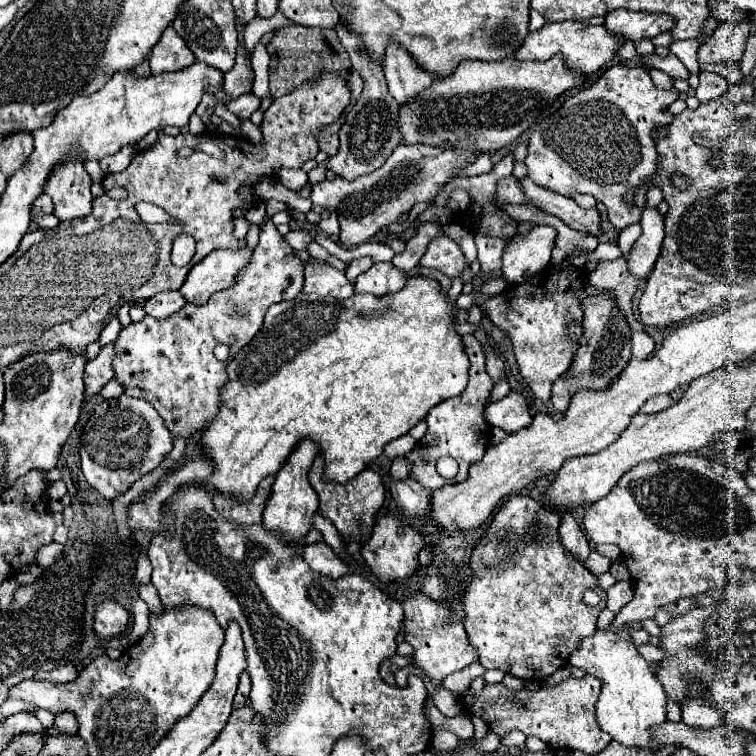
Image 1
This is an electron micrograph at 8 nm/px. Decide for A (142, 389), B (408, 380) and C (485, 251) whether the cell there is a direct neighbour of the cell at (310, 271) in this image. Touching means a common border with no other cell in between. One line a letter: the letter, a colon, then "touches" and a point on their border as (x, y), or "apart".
A: touches (302, 276)
B: touches (326, 297)
C: apart

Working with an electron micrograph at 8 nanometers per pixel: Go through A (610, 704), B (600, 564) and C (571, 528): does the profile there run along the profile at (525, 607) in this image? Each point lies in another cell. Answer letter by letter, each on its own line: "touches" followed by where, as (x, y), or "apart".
A: touches (578, 643)
B: touches (590, 571)
C: touches (570, 552)

